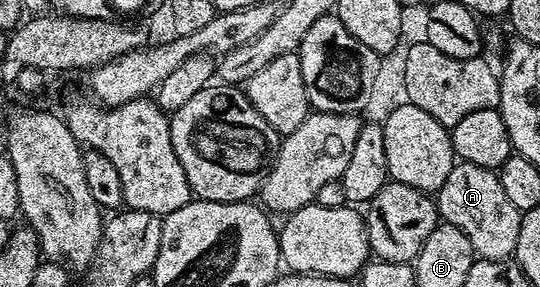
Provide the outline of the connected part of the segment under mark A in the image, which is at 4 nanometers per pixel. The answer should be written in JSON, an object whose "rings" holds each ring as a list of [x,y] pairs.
{"rings":[[[456,162],[445,186],[437,193],[439,215],[457,230],[462,230],[465,238],[473,246],[480,260],[511,260],[517,246],[517,234],[521,234],[523,213],[509,202],[498,175],[490,168]]]}

